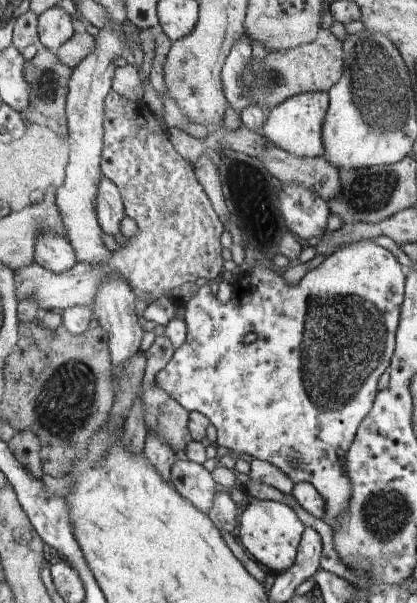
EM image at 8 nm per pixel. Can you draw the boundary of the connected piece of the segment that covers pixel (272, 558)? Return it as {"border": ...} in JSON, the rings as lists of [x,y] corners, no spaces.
{"border":[[[252,500],[246,508],[242,508],[238,529],[235,535],[241,545],[271,575],[284,572],[294,564],[300,536],[304,532],[304,524],[295,510],[279,501]]]}

